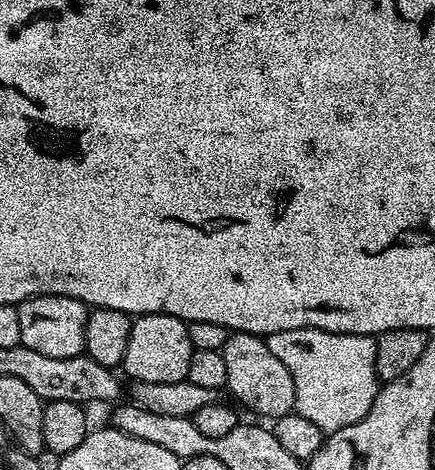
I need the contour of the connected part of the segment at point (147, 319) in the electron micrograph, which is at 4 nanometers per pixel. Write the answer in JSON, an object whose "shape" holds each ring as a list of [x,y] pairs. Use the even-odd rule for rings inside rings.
{"shape":[[[138,315],[132,320],[130,341],[126,344],[122,371],[136,383],[182,381],[188,377],[192,353],[188,323],[185,320],[173,315]]]}

